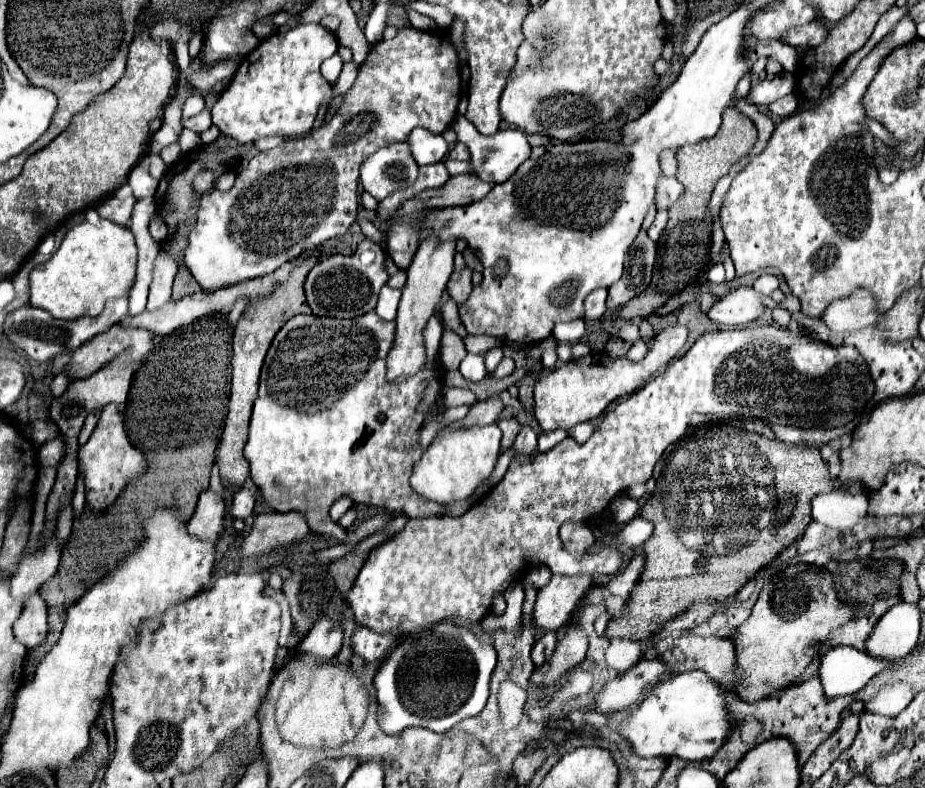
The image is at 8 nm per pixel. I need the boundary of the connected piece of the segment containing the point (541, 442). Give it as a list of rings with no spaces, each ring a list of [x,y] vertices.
[[[550,431],[550,433],[544,433],[540,439],[538,439],[538,453],[546,453],[550,451],[556,443],[560,443],[564,437],[568,435],[568,431]]]

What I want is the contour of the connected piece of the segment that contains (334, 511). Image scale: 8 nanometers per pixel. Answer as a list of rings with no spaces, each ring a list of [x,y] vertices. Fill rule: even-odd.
[[[344,497],[344,499],[340,499],[340,501],[336,501],[334,505],[332,505],[332,509],[330,509],[330,517],[332,517],[332,521],[334,523],[338,523],[340,521],[340,517],[352,507],[354,503],[350,501],[350,497]]]

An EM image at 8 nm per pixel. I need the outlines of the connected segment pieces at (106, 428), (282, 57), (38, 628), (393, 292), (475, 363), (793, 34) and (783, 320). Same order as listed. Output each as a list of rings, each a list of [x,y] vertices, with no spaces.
[[[106,405],[100,413],[100,419],[84,447],[78,451],[78,465],[84,471],[84,485],[86,485],[86,503],[92,509],[104,509],[108,507],[118,493],[124,489],[124,485],[140,475],[146,469],[144,455],[134,449],[126,437],[124,431],[124,417],[116,411],[114,405]]]
[[[320,23],[296,25],[286,33],[270,35],[252,53],[248,53],[242,59],[232,83],[222,91],[216,105],[212,107],[212,123],[224,135],[236,139],[238,143],[254,143],[258,137],[268,137],[268,135],[296,137],[296,135],[308,133],[316,119],[318,107],[332,93],[332,85],[320,75],[320,65],[324,59],[332,57],[336,51],[338,51],[336,35],[324,29]]]
[[[36,593],[26,603],[22,615],[14,623],[14,635],[28,649],[34,649],[34,647],[38,647],[46,639],[46,633],[48,633],[48,625],[46,625],[46,603]]]
[[[388,285],[382,287],[380,291],[380,299],[376,305],[376,313],[382,319],[396,319],[396,311],[398,311],[398,301],[400,301],[400,289],[392,289]]]
[[[468,353],[464,357],[464,361],[460,363],[460,373],[464,379],[470,379],[470,381],[480,381],[488,375],[486,371],[486,365],[484,365],[484,355],[480,353]]]
[[[812,21],[808,25],[788,29],[784,33],[784,39],[780,41],[790,47],[816,47],[826,39],[826,35],[828,35],[826,27],[820,21]]]
[[[776,307],[774,311],[772,311],[772,315],[774,315],[774,325],[776,327],[788,327],[788,323],[790,323],[790,319],[792,319],[792,313],[788,311],[788,309],[780,309],[780,307]]]

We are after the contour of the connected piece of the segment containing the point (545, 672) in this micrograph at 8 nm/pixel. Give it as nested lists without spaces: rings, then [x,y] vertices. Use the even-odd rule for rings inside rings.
[[[578,625],[566,627],[556,643],[552,659],[548,659],[548,663],[544,663],[542,667],[534,669],[530,681],[536,685],[556,683],[566,671],[574,669],[584,661],[586,651],[588,651],[588,637],[584,629]]]

